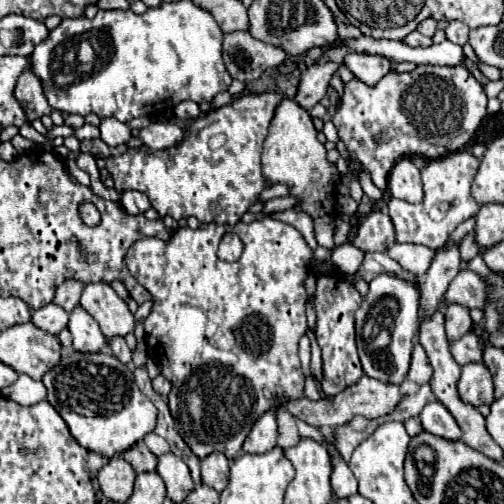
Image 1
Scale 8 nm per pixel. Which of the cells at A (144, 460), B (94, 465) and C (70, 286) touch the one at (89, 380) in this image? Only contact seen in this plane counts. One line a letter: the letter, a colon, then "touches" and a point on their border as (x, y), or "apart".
A: touches (131, 446)
B: touches (98, 453)
C: apart

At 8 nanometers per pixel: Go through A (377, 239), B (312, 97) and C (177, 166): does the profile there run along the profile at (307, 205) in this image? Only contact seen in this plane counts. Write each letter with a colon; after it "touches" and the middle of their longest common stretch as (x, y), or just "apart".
A: apart
B: touches (300, 105)
C: touches (264, 141)

